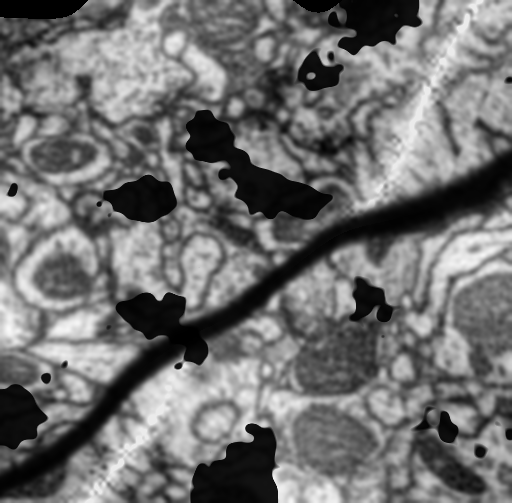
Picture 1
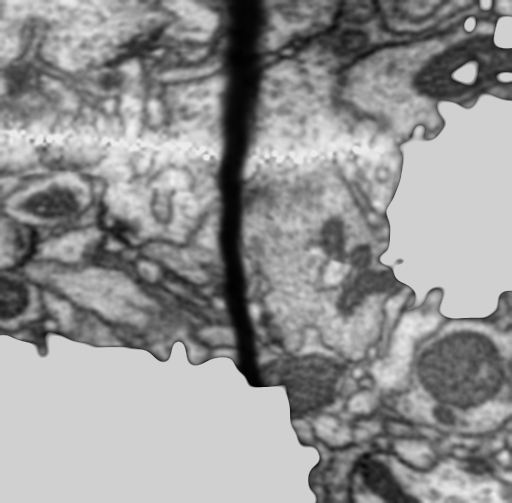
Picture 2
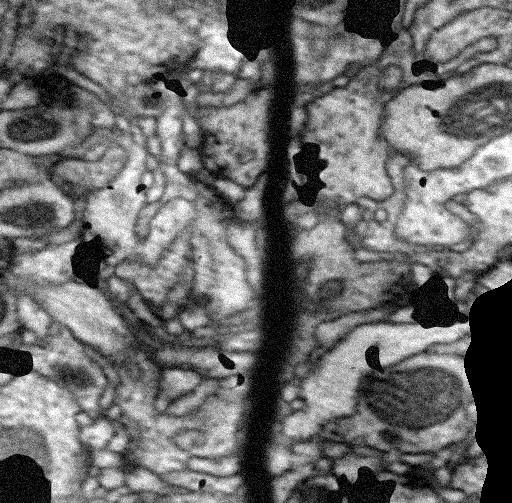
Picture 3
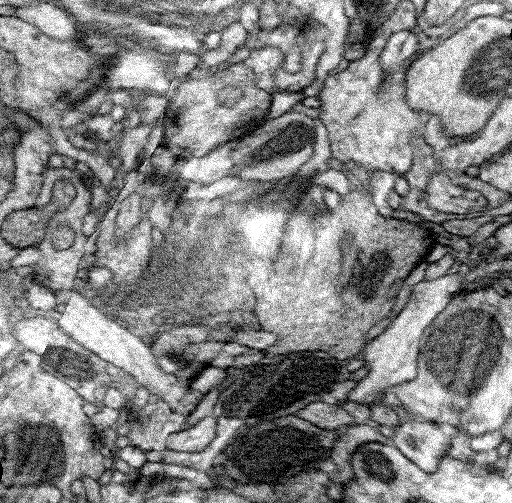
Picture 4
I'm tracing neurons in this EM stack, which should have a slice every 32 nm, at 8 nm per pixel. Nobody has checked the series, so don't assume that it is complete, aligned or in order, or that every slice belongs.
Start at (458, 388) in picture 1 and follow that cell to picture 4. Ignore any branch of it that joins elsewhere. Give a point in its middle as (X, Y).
(382, 415)

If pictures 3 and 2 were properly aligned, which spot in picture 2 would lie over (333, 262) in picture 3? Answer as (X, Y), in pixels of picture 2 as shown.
(355, 228)

